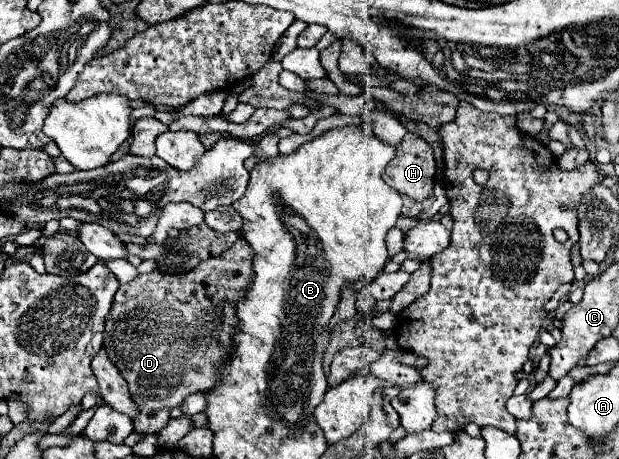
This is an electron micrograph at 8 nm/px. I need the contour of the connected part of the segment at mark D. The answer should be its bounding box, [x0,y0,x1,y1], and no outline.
[104,238,252,434]

